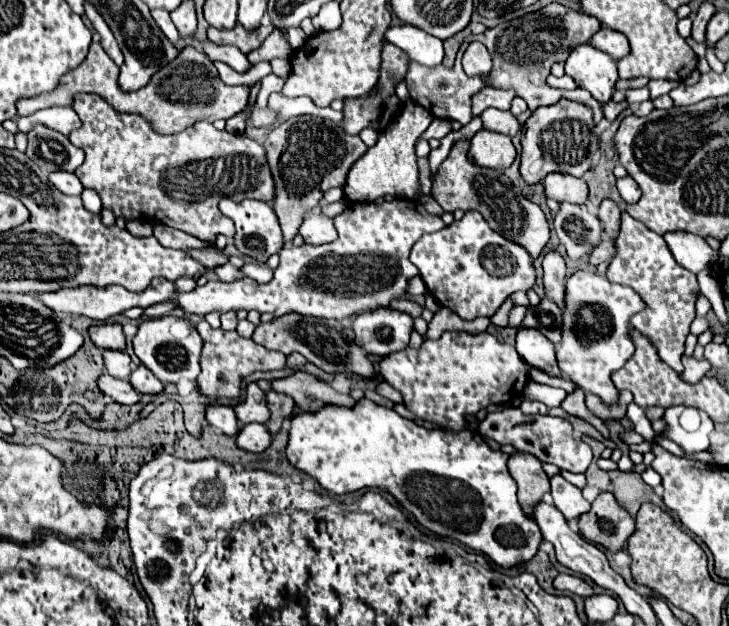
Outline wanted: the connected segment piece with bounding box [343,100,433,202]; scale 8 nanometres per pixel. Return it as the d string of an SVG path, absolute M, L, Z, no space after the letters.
M407 100L399 116L389 124L389 128L385 128L379 134L377 144L369 148L351 166L347 182L343 186L345 198L349 202L373 202L375 198L389 194L395 198L417 200L421 194L421 182L419 182L419 168L417 168L417 156L415 156L415 142L431 122L433 122L433 116L425 108L421 108L413 100Z

